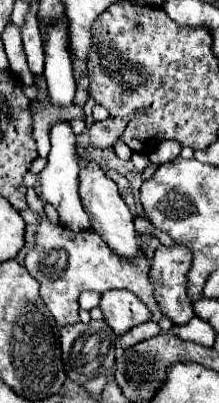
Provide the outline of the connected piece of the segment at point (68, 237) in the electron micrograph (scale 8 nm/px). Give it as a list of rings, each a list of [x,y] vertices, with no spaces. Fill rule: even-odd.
[[[33,188],[27,189],[26,199],[28,207],[41,216],[41,224],[39,224],[39,230],[35,235],[35,248],[25,258],[25,268],[41,284],[41,298],[45,300],[49,312],[55,316],[55,320],[61,326],[79,322],[77,298],[79,298],[81,292],[95,290],[95,292],[103,294],[103,292],[107,292],[111,288],[125,288],[125,290],[131,290],[139,300],[143,300],[143,304],[153,314],[151,320],[157,322],[163,332],[169,332],[171,320],[163,318],[163,314],[159,312],[157,300],[155,300],[155,296],[151,292],[151,282],[149,282],[149,276],[147,276],[149,262],[147,262],[145,254],[139,254],[131,262],[127,258],[119,258],[101,240],[101,236],[93,232],[93,228],[75,234],[75,232],[71,232],[67,228],[61,228],[59,224],[51,226],[47,216],[45,216],[45,204]]]

